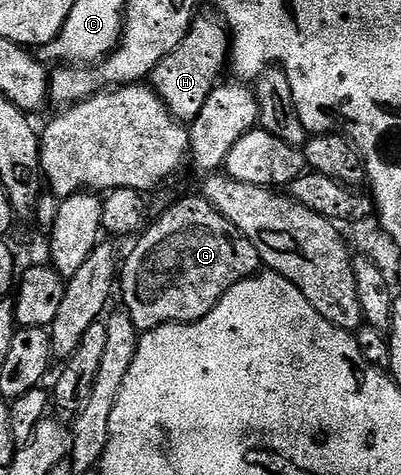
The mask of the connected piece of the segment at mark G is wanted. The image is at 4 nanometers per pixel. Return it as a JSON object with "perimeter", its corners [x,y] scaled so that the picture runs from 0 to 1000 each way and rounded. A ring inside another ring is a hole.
{"perimeter":[[[504,411],[489,415],[459,415],[451,423],[439,423],[399,459],[382,463],[377,472],[362,480],[359,488],[337,501],[332,520],[304,549],[304,564],[294,577],[294,617],[309,623],[307,648],[314,653],[319,667],[334,680],[342,697],[367,697],[372,693],[392,693],[406,684],[471,684],[476,676],[501,676],[514,663],[524,663],[524,655],[554,629],[554,621],[564,621],[564,613],[574,604],[584,604],[599,592],[611,592],[618,583],[636,583],[651,573],[653,552],[643,528],[633,520],[633,512],[623,512],[623,503],[613,503],[613,495],[603,486],[594,486],[594,478],[584,478],[584,469],[574,469],[574,461],[564,461],[541,444],[539,434],[526,432],[521,423]]]}

